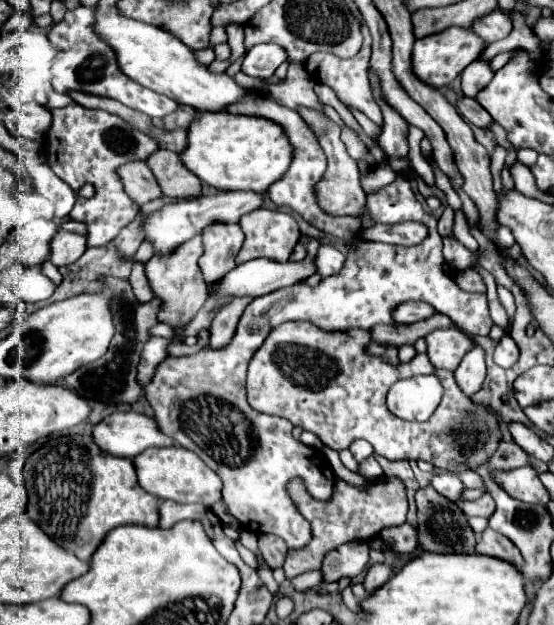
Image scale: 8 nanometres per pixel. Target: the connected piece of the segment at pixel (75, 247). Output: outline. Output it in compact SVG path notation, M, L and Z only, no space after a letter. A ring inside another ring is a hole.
M58 230L58 234L50 242L50 262L54 266L66 266L74 264L86 250L86 236L68 232L68 230Z

